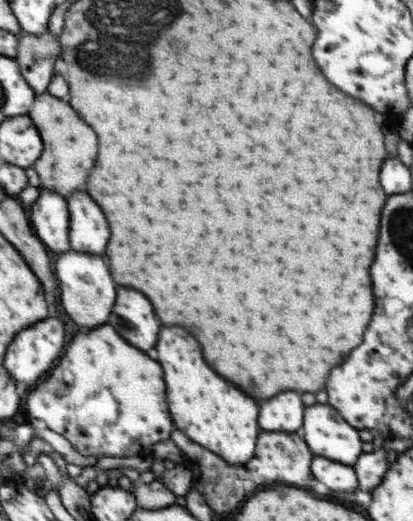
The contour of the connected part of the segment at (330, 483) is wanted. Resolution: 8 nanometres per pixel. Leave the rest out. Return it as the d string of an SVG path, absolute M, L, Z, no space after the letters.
M316 457L316 463L312 463L312 471L316 471L316 479L330 489L338 489L338 491L358 489L356 473L348 465L342 465L342 463L324 459L324 457Z

